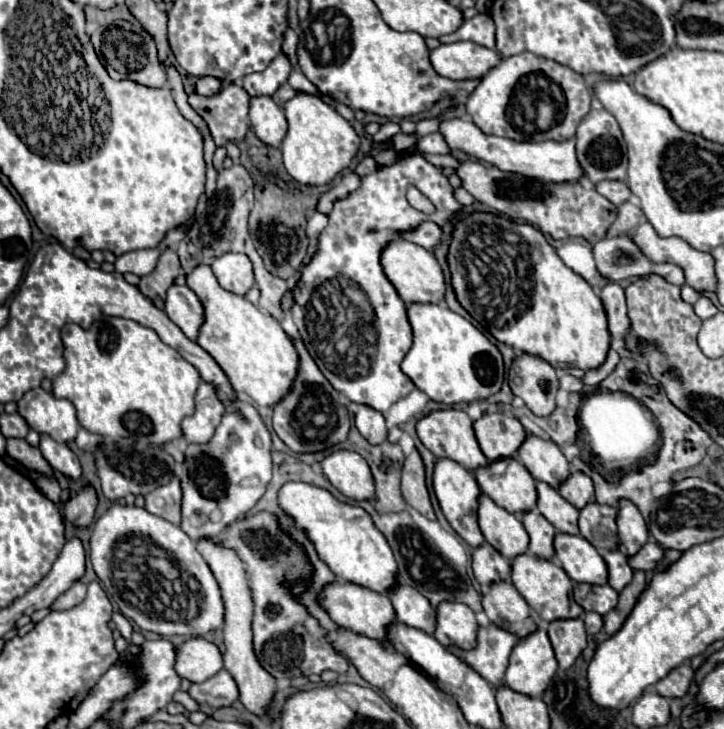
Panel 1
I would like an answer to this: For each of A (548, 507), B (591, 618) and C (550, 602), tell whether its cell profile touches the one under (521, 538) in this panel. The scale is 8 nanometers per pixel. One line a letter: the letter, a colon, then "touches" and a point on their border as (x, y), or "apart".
A: apart
B: apart
C: touches (518, 554)

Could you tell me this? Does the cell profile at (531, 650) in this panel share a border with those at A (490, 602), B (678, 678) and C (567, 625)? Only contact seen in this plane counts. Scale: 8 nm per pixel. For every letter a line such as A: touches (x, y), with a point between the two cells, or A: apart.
A: touches (530, 631)
B: apart
C: touches (551, 645)

